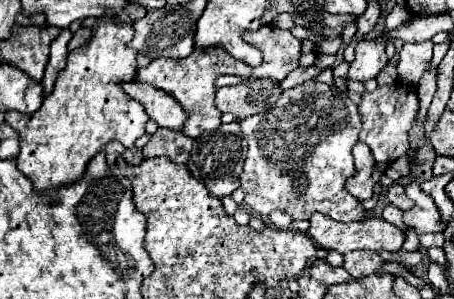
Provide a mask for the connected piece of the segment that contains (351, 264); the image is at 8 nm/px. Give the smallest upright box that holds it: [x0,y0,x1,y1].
[343,250,383,278]

